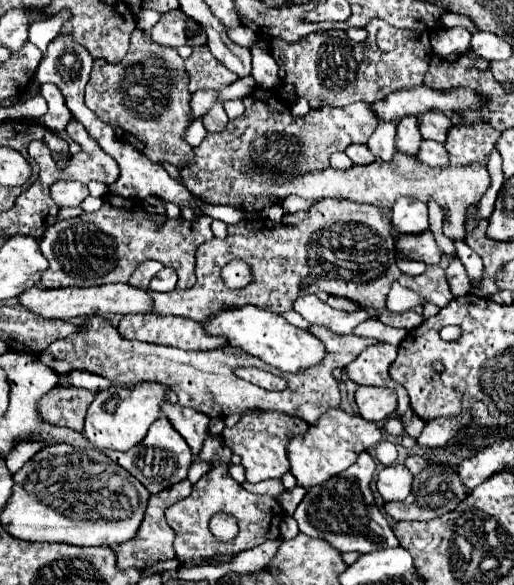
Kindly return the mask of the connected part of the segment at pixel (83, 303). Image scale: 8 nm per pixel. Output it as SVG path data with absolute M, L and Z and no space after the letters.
M106 284L106 286L94 286L94 288L34 288L26 290L18 296L20 304L34 310L42 318L60 318L60 320L72 320L72 318L86 318L96 314L152 314L154 302L148 296L146 290L134 288L130 284Z

